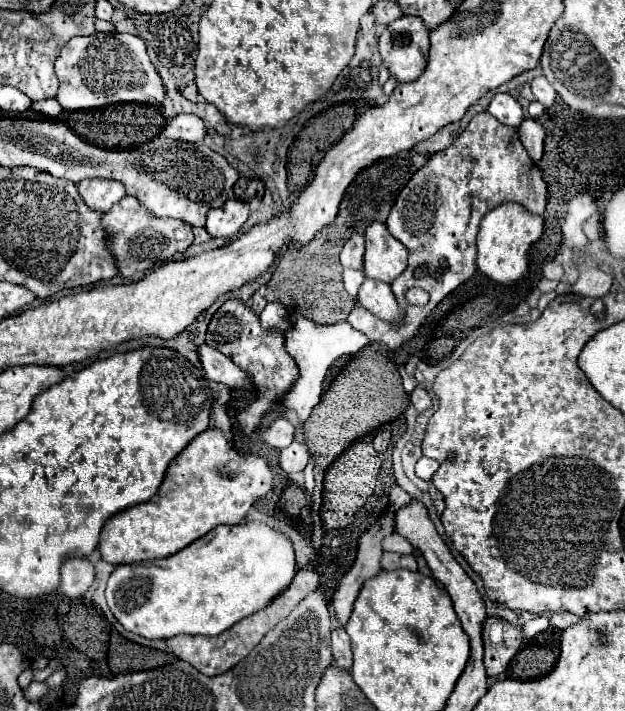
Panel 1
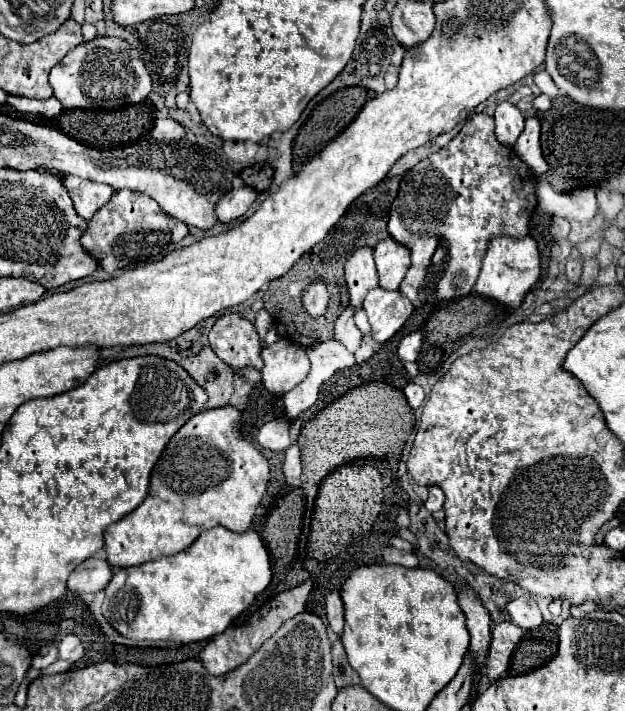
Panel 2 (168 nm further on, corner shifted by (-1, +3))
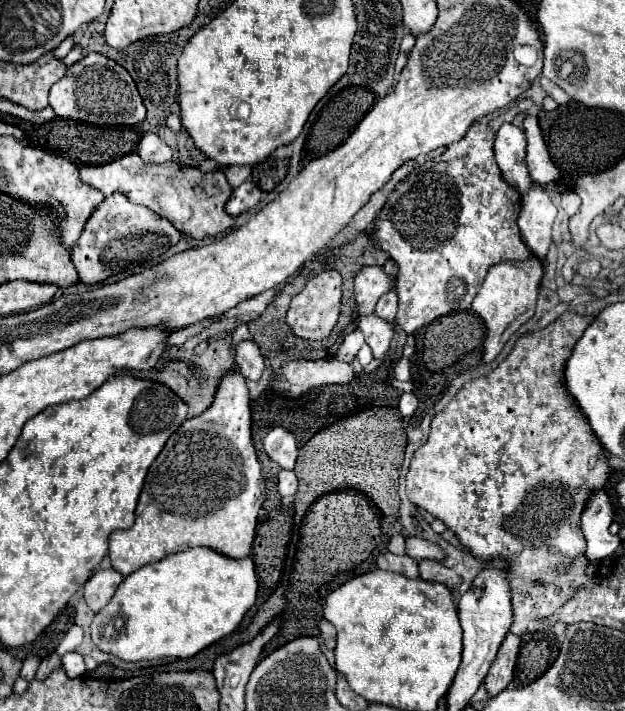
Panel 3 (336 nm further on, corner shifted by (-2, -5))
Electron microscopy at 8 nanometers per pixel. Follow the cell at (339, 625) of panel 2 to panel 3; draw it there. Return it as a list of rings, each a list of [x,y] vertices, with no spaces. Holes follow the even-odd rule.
[[[325,620],[319,622],[319,632],[321,632],[321,642],[325,648],[333,650],[335,648],[335,628],[331,624],[327,624]]]

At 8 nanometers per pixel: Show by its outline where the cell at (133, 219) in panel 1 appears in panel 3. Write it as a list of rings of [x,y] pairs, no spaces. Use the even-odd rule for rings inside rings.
[[[117,192],[105,198],[89,216],[79,240],[71,250],[71,262],[83,284],[97,284],[113,274],[125,274],[159,258],[171,246],[175,246],[179,238],[181,232],[175,230],[169,220],[157,216],[145,206],[131,204],[123,194]]]

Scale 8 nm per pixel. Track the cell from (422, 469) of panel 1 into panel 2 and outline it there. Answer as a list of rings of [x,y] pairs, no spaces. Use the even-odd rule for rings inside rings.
[[[436,485],[429,488],[428,498],[425,506],[430,513],[435,513],[443,508],[445,496],[443,491]]]

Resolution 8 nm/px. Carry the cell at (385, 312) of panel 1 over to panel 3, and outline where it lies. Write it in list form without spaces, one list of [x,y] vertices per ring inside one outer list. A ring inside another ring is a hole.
[[[369,314],[369,316],[361,318],[359,328],[365,334],[365,342],[369,344],[371,352],[373,352],[373,358],[383,358],[385,352],[389,350],[395,324],[383,324],[383,320]]]

